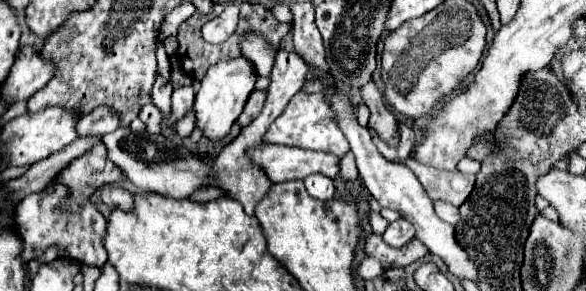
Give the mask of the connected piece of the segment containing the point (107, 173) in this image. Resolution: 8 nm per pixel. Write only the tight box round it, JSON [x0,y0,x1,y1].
[58,143,124,211]

